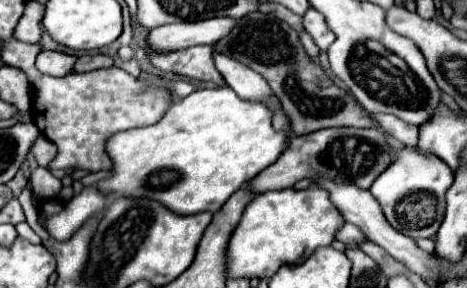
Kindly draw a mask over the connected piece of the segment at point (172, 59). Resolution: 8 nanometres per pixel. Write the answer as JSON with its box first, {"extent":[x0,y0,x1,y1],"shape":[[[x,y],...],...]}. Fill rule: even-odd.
{"extent":[131,17,225,85],"shape":[[[131,17],[133,23],[133,31],[135,31],[135,41],[139,47],[145,49],[145,53],[149,55],[151,63],[161,69],[161,71],[171,71],[177,75],[185,75],[197,81],[207,81],[207,83],[215,83],[215,85],[225,85],[223,77],[219,77],[219,71],[215,69],[211,55],[213,55],[213,47],[211,45],[195,45],[189,49],[179,49],[179,51],[169,51],[169,53],[157,53],[147,45],[147,29],[143,25],[137,23],[135,17]]]}

